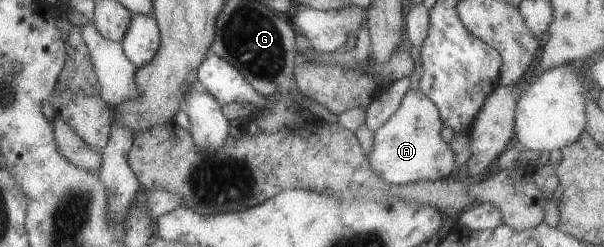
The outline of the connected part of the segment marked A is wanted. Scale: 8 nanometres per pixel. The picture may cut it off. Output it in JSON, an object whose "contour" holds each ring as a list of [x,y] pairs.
{"contour":[[[408,90],[399,108],[373,134],[371,150],[366,155],[369,168],[387,184],[407,184],[417,180],[431,182],[445,179],[456,168],[454,152],[441,138],[442,120],[437,107],[419,90]]]}

